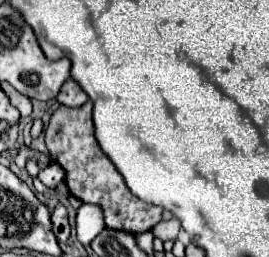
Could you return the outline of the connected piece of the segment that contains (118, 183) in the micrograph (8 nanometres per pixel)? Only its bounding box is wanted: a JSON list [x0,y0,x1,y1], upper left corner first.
[44,103,162,233]

